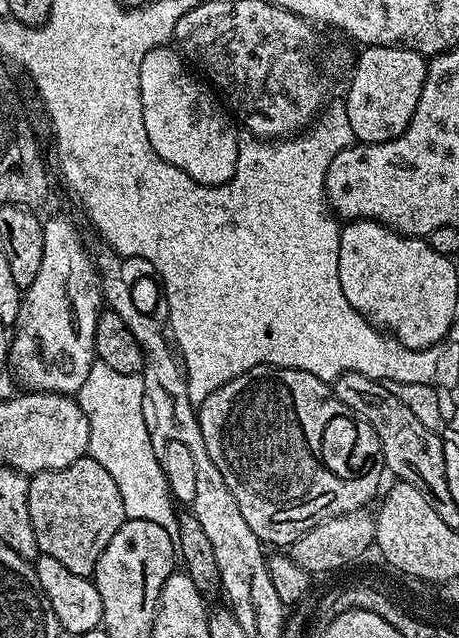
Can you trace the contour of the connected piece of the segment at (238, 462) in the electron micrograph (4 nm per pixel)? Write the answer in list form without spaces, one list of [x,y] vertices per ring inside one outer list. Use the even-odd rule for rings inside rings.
[[[257,366],[216,388],[212,396],[208,396],[197,407],[198,423],[200,432],[204,436],[204,448],[208,448],[208,456],[212,456],[212,464],[220,468],[220,476],[224,476],[224,484],[228,484],[228,489],[232,496],[236,496],[236,505],[240,507],[240,513],[244,515],[244,520],[248,528],[258,537],[258,541],[270,548],[289,548],[294,545],[294,541],[304,532],[308,532],[317,522],[324,522],[328,518],[335,518],[341,514],[347,514],[353,510],[363,509],[367,505],[366,501],[378,490],[378,477],[384,474],[384,463],[382,461],[382,449],[380,440],[376,432],[369,426],[364,419],[352,412],[348,404],[344,404],[334,395],[331,383],[322,382],[316,376],[308,372],[299,370],[283,370],[273,366]],[[352,469],[358,474],[359,478],[342,478],[346,470]]]

